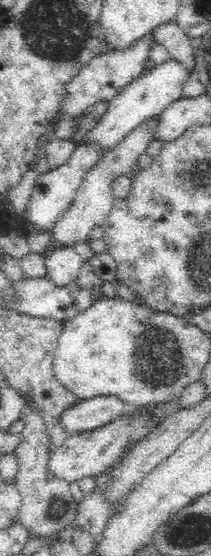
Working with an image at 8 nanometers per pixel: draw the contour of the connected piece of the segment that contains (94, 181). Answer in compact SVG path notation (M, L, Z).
M157 119L144 122L144 125L131 131L119 144L109 150L97 163L87 176L83 179L81 187L77 190L73 203L69 209L61 216L61 219L53 226L51 232L51 247L53 246L74 246L79 242L87 242L91 231L103 225L106 217L111 211L114 193L113 180L119 175L127 175L136 168L138 158L146 154L146 149L153 141L153 131L155 131Z

